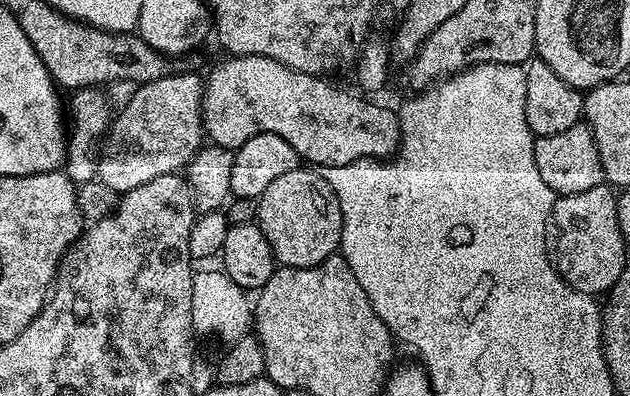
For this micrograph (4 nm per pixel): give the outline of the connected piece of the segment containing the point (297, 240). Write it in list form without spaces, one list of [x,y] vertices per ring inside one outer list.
[[[299,165],[272,181],[258,200],[257,224],[268,237],[275,260],[284,267],[315,267],[339,250],[342,214],[332,185],[317,170]]]

